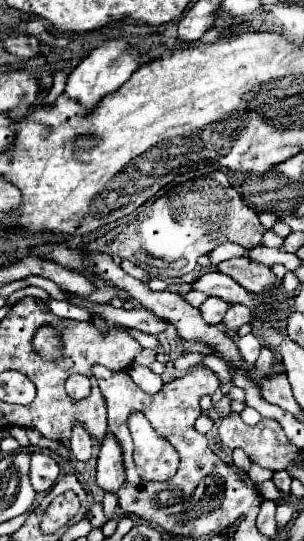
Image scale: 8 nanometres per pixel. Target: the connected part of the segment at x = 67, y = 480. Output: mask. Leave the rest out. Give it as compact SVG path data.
M66 474L60 477L60 480L53 486L48 494L40 500L40 504L45 505L43 506L43 508L45 508L56 496L69 490L74 490L79 496L82 506L86 507L85 505L88 503L88 496L74 474Z

